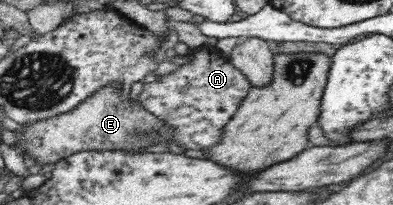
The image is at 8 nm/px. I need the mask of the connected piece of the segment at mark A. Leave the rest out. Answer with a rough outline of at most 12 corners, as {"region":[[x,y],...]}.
{"region":[[209,45],[143,83],[136,100],[172,142],[221,142],[252,87]]}

